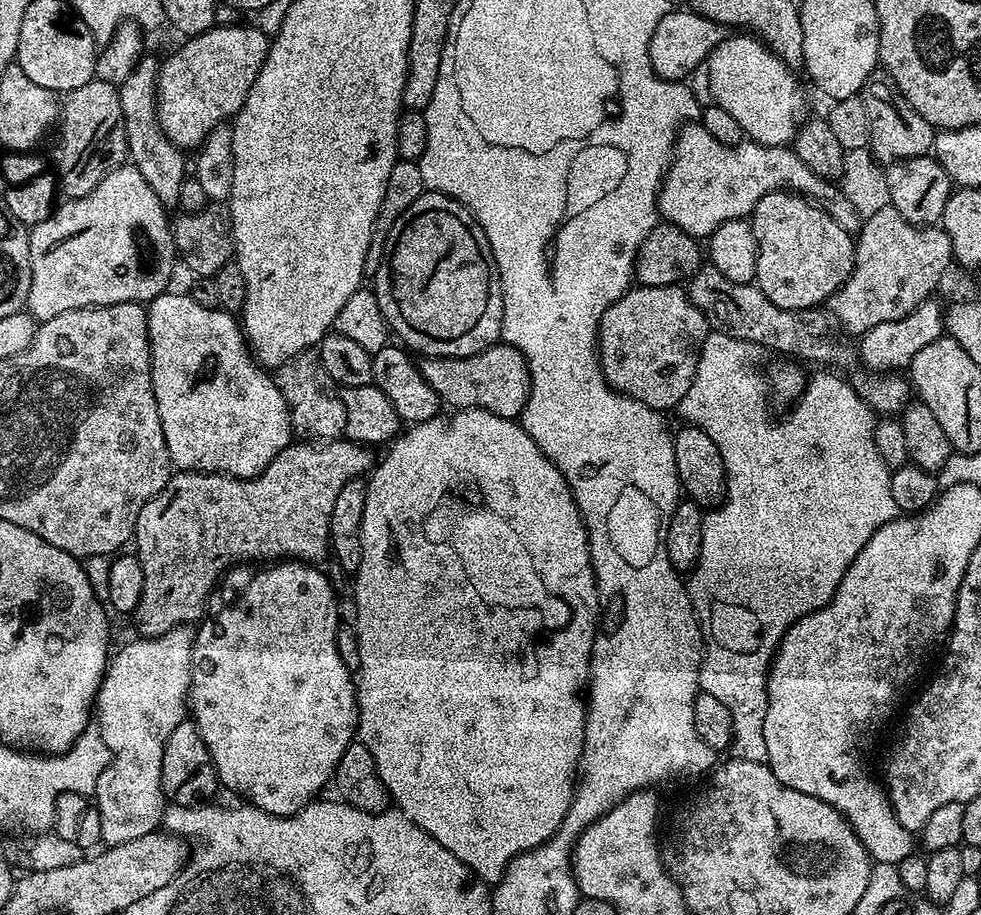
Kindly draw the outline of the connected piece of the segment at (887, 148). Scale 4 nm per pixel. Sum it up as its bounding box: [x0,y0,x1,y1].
[862,70,935,166]

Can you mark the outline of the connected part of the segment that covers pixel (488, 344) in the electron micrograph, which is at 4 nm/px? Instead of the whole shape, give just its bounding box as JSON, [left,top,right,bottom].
[395,191,502,356]

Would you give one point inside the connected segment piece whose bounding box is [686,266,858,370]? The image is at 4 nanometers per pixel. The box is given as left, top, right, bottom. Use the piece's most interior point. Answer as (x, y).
(740, 310)

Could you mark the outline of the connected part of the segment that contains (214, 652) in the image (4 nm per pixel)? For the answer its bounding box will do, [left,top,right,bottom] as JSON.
[190,562,358,816]

